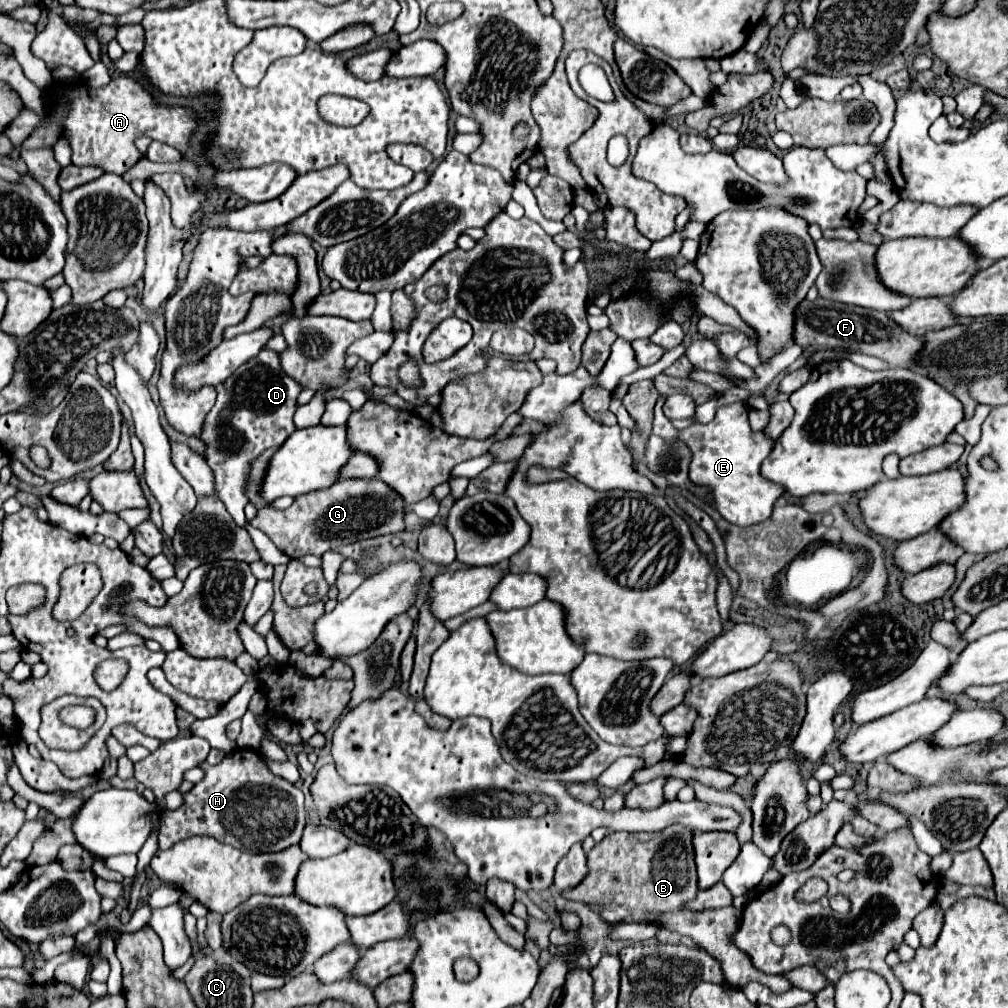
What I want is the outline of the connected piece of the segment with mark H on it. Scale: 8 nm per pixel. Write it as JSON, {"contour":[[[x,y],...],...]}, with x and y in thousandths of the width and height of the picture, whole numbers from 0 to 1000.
{"contour":[[[231,744],[225,748],[215,760],[207,760],[199,756],[201,774],[195,776],[186,788],[182,788],[182,798],[176,804],[166,804],[166,815],[158,823],[158,843],[170,841],[174,835],[189,831],[189,829],[209,829],[221,837],[231,841],[241,841],[241,845],[277,845],[285,839],[291,839],[299,833],[303,821],[303,802],[301,802],[301,786],[293,782],[289,776],[275,772],[267,766],[257,746],[251,744]]]}

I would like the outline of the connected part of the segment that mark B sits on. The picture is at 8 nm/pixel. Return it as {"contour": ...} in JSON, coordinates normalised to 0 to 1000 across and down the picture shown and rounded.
{"contour":[[[674,817],[656,825],[604,825],[582,847],[582,871],[570,883],[561,883],[559,889],[584,899],[608,895],[634,907],[676,903],[678,897],[688,893],[693,885],[686,833],[688,823]]]}

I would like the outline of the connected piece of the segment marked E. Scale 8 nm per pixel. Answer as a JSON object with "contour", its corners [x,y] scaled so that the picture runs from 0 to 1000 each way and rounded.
{"contour":[[[655,392],[649,405],[647,431],[657,434],[660,438],[679,438],[691,450],[686,456],[684,474],[689,480],[707,484],[707,502],[715,512],[731,522],[745,522],[761,516],[767,508],[767,500],[777,492],[779,484],[755,472],[755,458],[765,450],[767,437],[759,429],[747,429],[743,425],[741,401],[729,399],[723,403],[713,403],[705,421],[688,421],[680,427],[672,427],[658,411],[661,393]]]}

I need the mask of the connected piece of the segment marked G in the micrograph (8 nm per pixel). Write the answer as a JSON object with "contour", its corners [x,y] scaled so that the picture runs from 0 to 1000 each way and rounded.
{"contour":[[[342,474],[324,486],[313,486],[293,494],[285,506],[275,506],[269,500],[259,504],[249,516],[249,522],[263,528],[281,550],[287,554],[297,554],[303,550],[320,552],[324,546],[332,546],[354,536],[400,528],[400,514],[402,498],[382,478],[374,474]]]}

